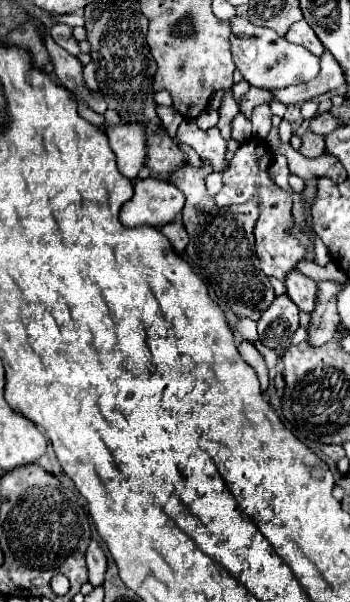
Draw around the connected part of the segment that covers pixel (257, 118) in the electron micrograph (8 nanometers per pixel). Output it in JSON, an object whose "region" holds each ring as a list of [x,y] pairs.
{"region":[[[262,105],[262,107],[256,107],[254,113],[252,113],[252,135],[254,137],[260,137],[266,141],[266,135],[272,127],[272,111],[270,111],[270,105]]]}

